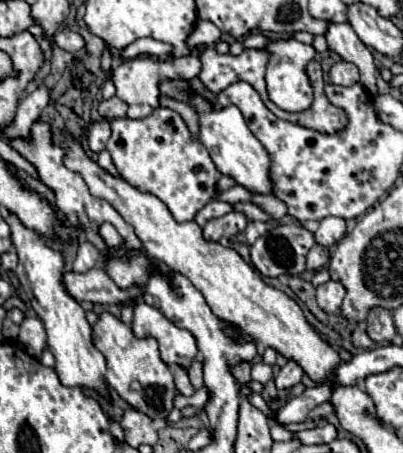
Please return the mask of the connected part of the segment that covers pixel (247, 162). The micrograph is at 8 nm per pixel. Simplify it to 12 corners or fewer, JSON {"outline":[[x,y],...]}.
{"outline":[[186,91],[222,175],[272,193],[270,157],[240,109]]}

